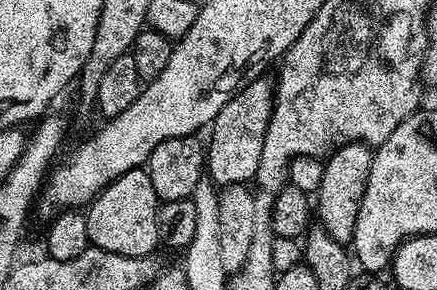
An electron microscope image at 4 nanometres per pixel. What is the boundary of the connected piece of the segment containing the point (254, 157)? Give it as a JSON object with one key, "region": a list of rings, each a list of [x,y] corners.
{"region":[[[260,78],[243,85],[235,97],[215,115],[209,125],[211,141],[205,144],[205,172],[216,186],[247,184],[254,181],[257,166],[261,163],[261,146],[265,146],[265,130],[275,105],[275,86],[267,78]]]}

